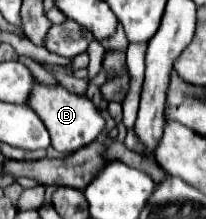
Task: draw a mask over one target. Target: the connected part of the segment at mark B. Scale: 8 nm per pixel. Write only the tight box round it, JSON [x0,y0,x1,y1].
[27,80,105,154]

